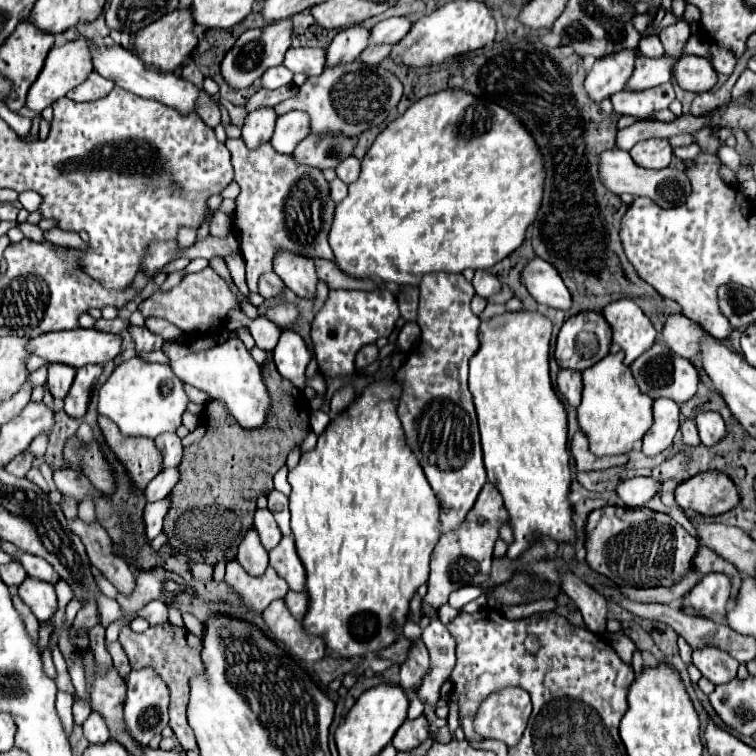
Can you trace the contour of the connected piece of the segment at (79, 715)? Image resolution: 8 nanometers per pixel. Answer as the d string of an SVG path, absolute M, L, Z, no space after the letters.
M78 699L76 703L74 703L74 709L72 709L72 713L74 713L74 723L76 725L82 725L84 721L86 721L86 717L90 715L90 703L84 703L82 699Z

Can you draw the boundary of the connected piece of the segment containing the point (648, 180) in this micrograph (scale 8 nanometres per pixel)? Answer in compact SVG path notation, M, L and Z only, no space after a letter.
M610 149L610 151L602 153L602 157L600 157L600 179L606 185L606 189L610 189L616 195L630 193L634 197L648 197L664 209L682 205L688 199L688 195L692 193L692 187L690 187L684 171L676 171L676 169L670 169L670 167L664 167L660 171L652 171L652 169L644 169L644 167L640 169L632 161L630 153L620 151L620 149Z

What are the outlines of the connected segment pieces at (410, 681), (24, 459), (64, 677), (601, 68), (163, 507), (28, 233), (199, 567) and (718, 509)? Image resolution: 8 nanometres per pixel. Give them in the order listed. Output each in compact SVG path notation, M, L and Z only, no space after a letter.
M422 639L412 641L412 651L408 651L408 659L400 665L400 685L410 689L414 685L422 685L422 679L428 671L430 657Z
M20 453L18 457L14 457L4 469L8 471L8 473L12 473L12 475L16 475L16 477L26 477L26 473L30 471L30 467L32 467L32 463L34 463L34 455L32 453Z
M55 646L52 651L52 658L53 662L57 671L57 677L55 679L55 683L57 685L58 691L64 691L69 694L74 694L75 689L72 685L66 661L58 648L58 646Z
M618 51L616 55L608 55L604 59L596 59L590 69L584 87L592 101L600 103L602 99L624 89L624 83L632 75L636 51Z
M168 497L156 503L148 503L144 509L144 523L146 523L146 535L152 541L158 533L162 533L162 525L164 525L164 515L168 513Z
M20 223L18 225L24 233L24 237L32 239L32 241L42 241L44 239L44 231L38 227L38 225L32 225L32 223Z
M192 563L189 566L190 572L193 574L196 580L201 580L206 583L206 581L211 581L213 577L213 565L206 563Z
M704 471L676 487L676 503L684 511L714 517L734 509L740 503L740 495L736 493L732 479L724 473Z

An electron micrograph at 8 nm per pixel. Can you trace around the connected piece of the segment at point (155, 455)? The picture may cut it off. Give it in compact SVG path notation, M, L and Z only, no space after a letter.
M104 415L98 417L98 423L102 427L106 443L116 453L116 457L126 465L134 485L138 489L144 489L162 471L160 451L156 451L154 439L148 437L128 439L120 435L120 429L110 419L104 419Z

